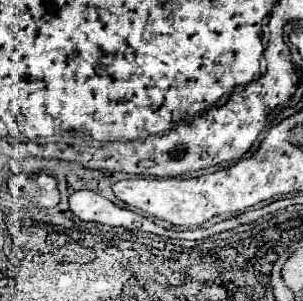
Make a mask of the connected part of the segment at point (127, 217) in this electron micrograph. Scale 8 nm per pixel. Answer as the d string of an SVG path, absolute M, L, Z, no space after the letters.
M75 191L69 199L69 207L73 215L83 221L95 221L101 225L127 227L127 229L139 229L140 227L143 232L159 235L159 226L152 221L146 220L141 225L143 217L139 217L135 211L123 209L95 191Z

